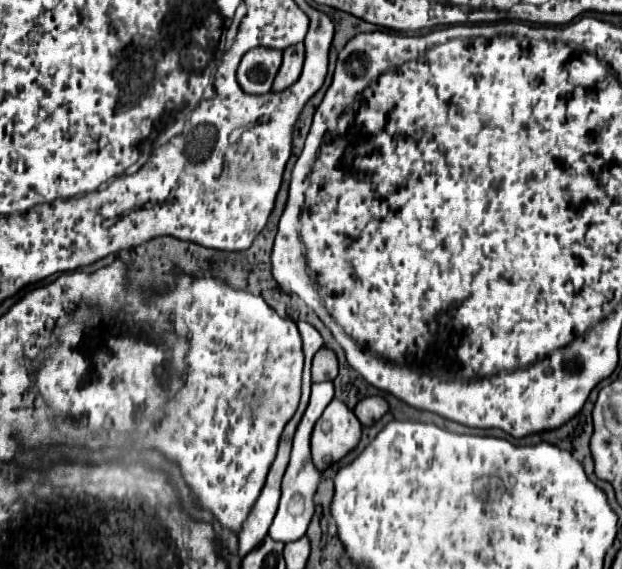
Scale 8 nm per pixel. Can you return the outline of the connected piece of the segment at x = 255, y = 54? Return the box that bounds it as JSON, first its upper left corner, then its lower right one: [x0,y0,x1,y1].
[237,47,281,95]

